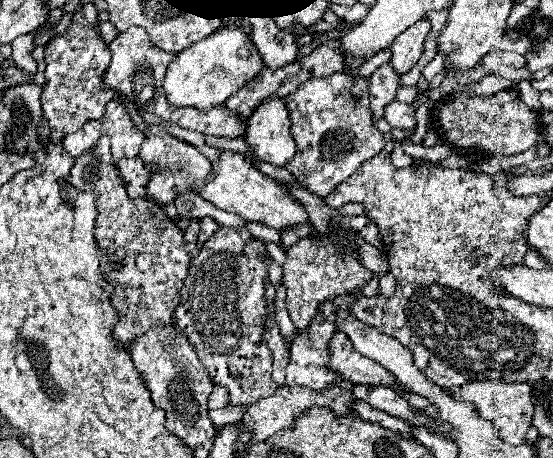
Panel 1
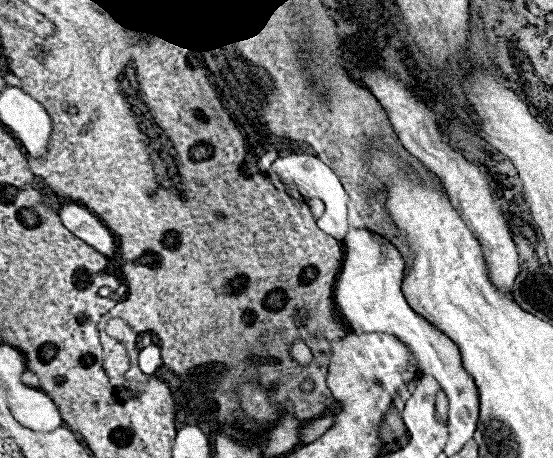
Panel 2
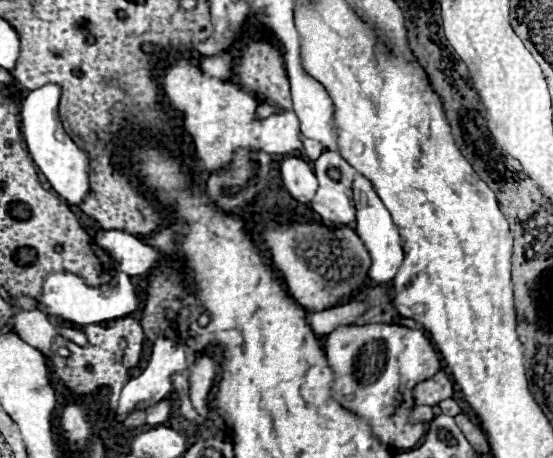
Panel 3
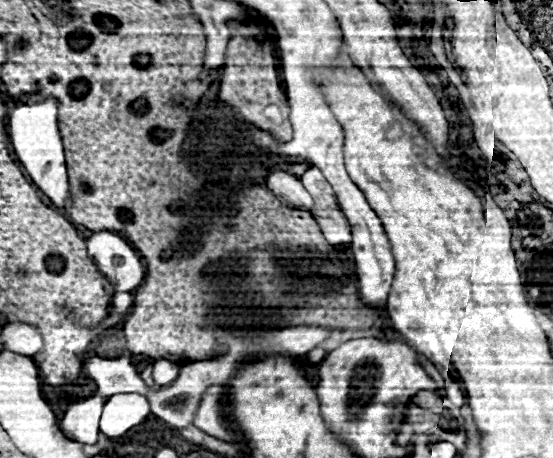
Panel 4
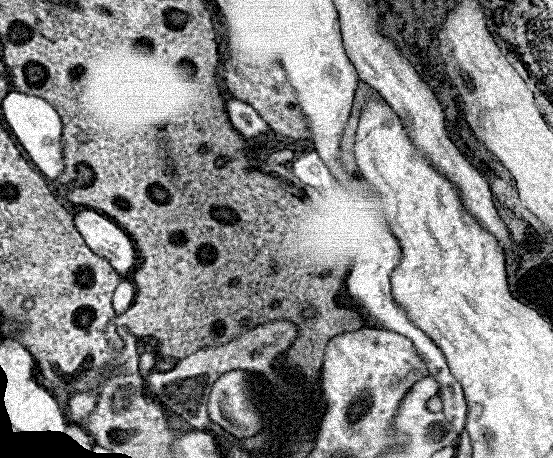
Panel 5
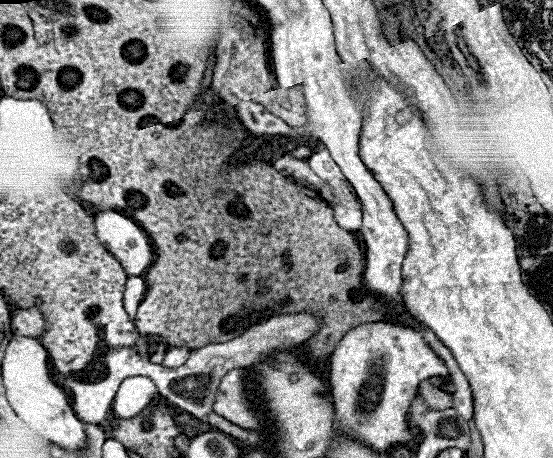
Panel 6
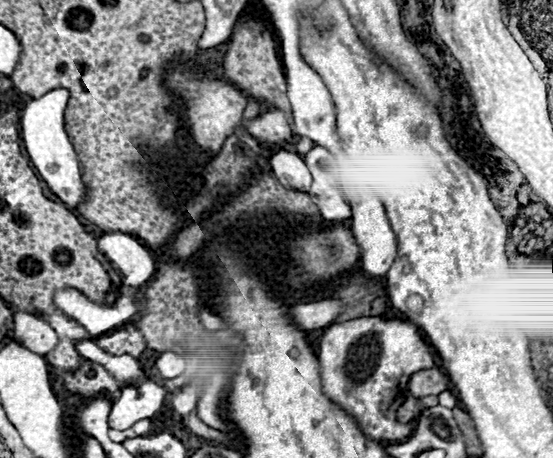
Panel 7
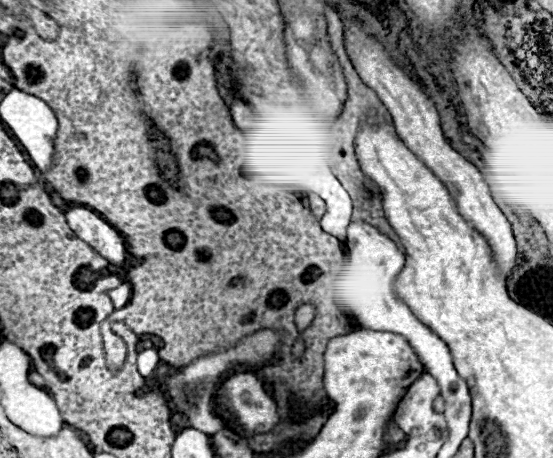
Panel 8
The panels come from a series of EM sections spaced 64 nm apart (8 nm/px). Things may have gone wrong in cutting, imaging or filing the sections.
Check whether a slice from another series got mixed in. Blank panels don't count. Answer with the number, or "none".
1

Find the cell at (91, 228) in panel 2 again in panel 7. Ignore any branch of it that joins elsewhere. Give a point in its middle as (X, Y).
(136, 265)

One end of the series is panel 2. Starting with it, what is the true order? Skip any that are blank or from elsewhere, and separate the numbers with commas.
2, 8, 5, 6, 4, 7, 3

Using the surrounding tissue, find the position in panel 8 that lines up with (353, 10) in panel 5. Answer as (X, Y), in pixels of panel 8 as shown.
(353, 10)

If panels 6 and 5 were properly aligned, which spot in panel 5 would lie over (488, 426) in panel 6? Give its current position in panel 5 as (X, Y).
(478, 430)

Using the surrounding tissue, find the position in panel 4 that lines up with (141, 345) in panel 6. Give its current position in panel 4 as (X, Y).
(128, 362)

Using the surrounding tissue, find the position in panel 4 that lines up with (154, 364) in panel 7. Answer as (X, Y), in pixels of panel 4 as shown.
(146, 369)

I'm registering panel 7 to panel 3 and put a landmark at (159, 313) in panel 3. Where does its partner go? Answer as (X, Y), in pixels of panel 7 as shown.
(164, 321)

